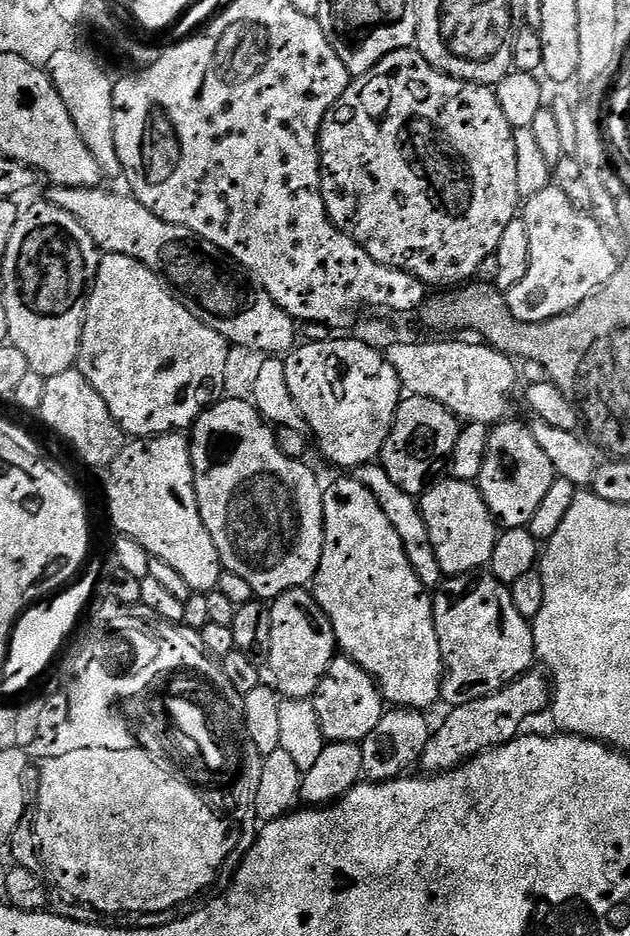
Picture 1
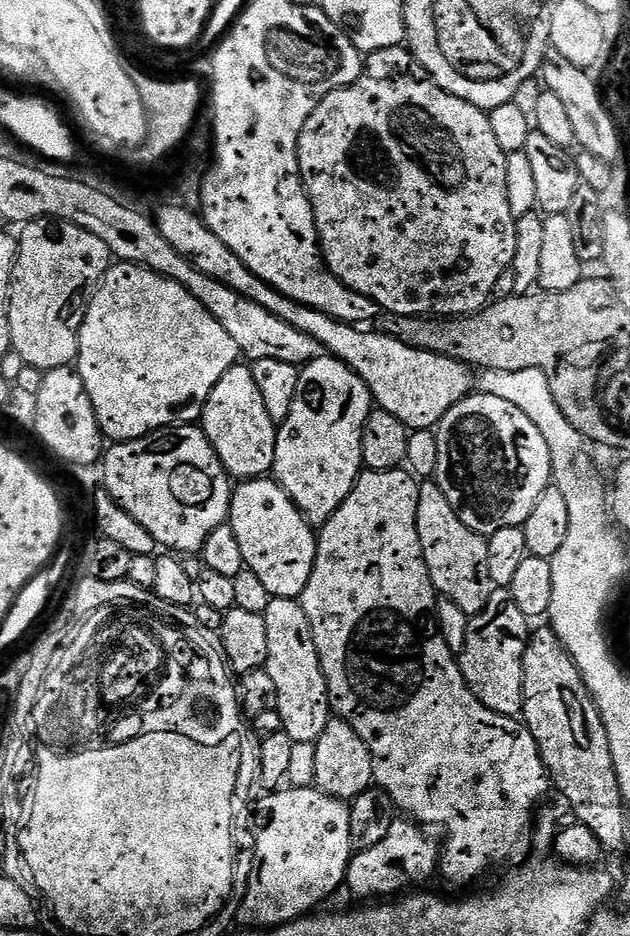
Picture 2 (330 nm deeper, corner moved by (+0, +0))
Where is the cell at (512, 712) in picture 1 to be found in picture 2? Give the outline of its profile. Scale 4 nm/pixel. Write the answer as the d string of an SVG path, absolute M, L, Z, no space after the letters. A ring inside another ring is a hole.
M404 818L393 819L390 831L386 833L386 838L382 838L382 842L378 842L378 846L370 846L370 850L362 850L353 855L348 864L346 892L348 888L349 894L357 896L360 902L396 898L420 886L415 884L430 879L432 872L434 876L440 863L442 848L424 832L427 831L415 822Z

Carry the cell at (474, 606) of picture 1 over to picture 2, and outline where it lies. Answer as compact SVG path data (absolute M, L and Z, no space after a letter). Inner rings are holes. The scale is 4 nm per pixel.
M493 591L488 605L471 617L466 630L464 648L458 654L460 673L475 696L499 716L519 717L524 710L524 671L522 658L530 635L529 617L518 610L511 595Z

